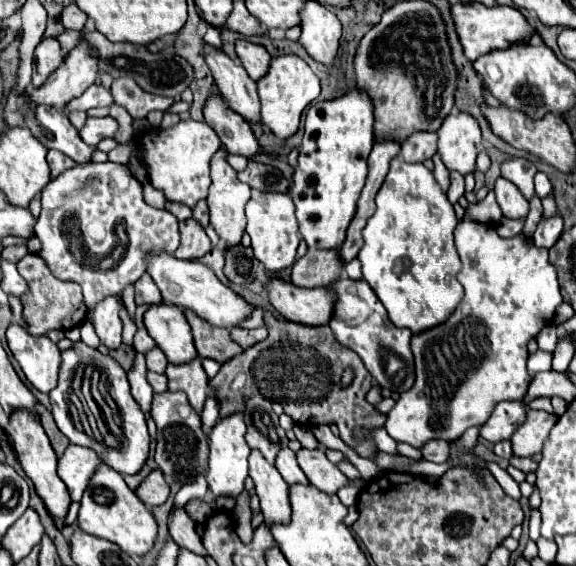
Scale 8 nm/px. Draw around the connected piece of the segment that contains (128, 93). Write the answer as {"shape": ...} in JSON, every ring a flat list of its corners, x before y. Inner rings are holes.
{"shape":[[129,76,115,78,111,84,111,94,115,98,115,104,125,106,135,120,145,118,151,110,167,112,173,106,173,98,149,96,147,92,141,92,141,88,137,88,137,82]]}

